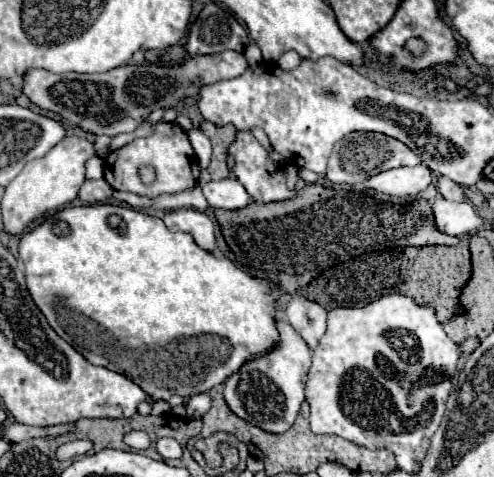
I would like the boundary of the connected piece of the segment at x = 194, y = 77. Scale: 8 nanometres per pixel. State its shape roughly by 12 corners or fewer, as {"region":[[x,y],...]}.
{"region":[[224,51],[96,75],[32,69],[22,91],[96,135],[130,133],[202,83],[246,71]]}

